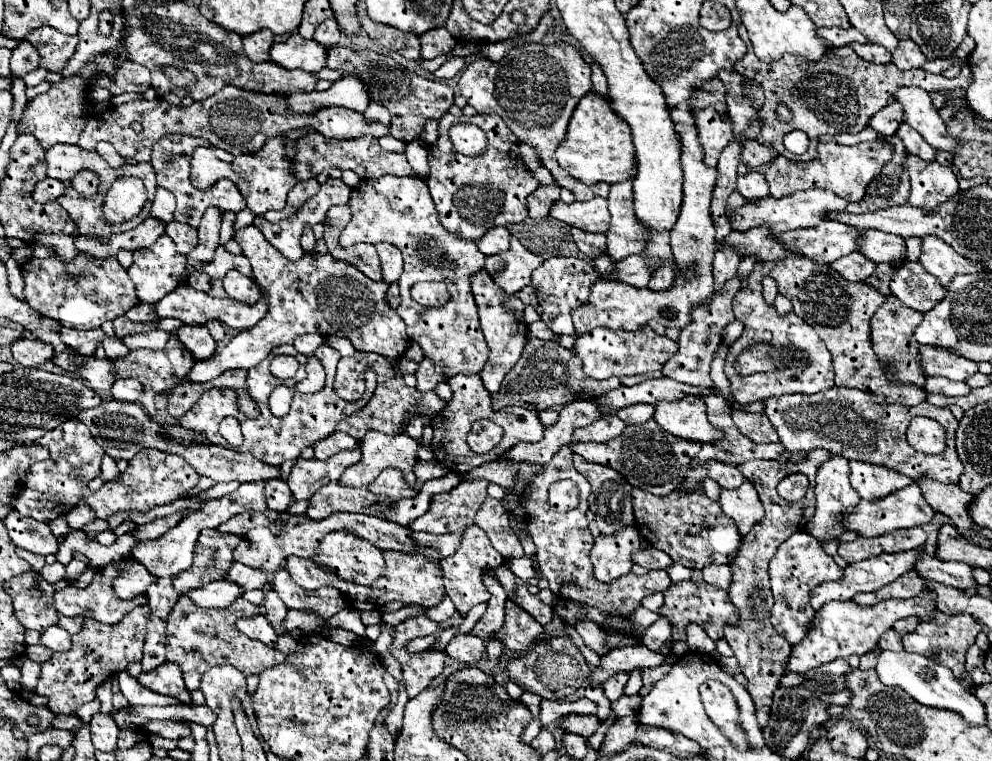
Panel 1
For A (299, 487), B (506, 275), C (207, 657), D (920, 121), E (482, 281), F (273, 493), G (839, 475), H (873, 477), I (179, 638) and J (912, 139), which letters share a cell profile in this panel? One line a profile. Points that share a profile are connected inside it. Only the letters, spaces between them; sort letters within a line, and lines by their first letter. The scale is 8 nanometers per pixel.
A
B
C I
D
E
F
G
H
J

